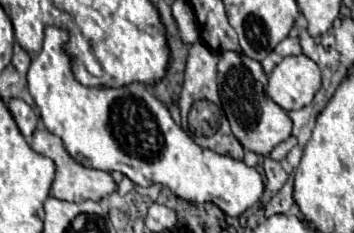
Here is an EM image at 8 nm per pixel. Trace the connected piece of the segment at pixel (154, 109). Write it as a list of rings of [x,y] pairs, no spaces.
[[[46,27],[44,31],[44,47],[40,53],[32,55],[32,63],[28,69],[28,89],[40,109],[40,117],[50,133],[62,139],[70,157],[92,169],[102,171],[120,171],[130,177],[140,187],[150,187],[152,183],[160,183],[174,191],[176,197],[184,201],[206,203],[212,201],[226,215],[240,217],[246,209],[256,205],[264,195],[262,175],[256,167],[248,167],[244,161],[236,161],[228,155],[216,155],[214,151],[202,149],[196,145],[170,117],[170,111],[148,91],[148,87],[140,83],[130,83],[120,89],[104,89],[104,87],[84,87],[80,85],[70,69],[70,59],[64,51],[64,43],[68,41],[68,33],[58,27]]]

